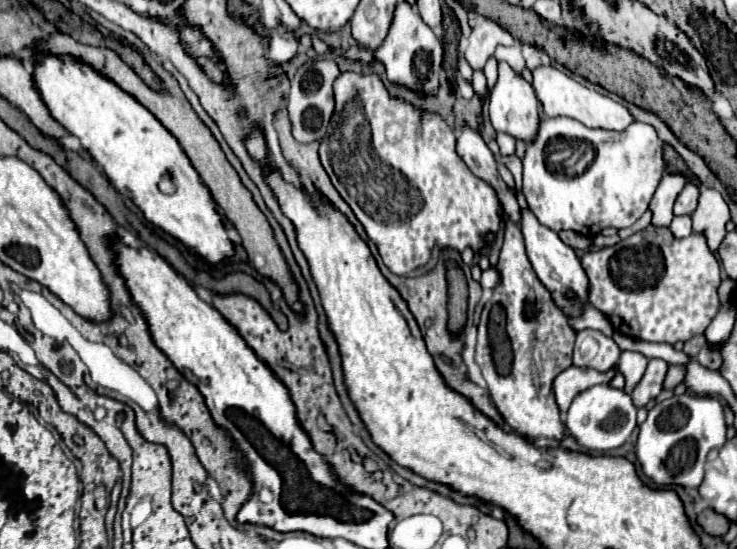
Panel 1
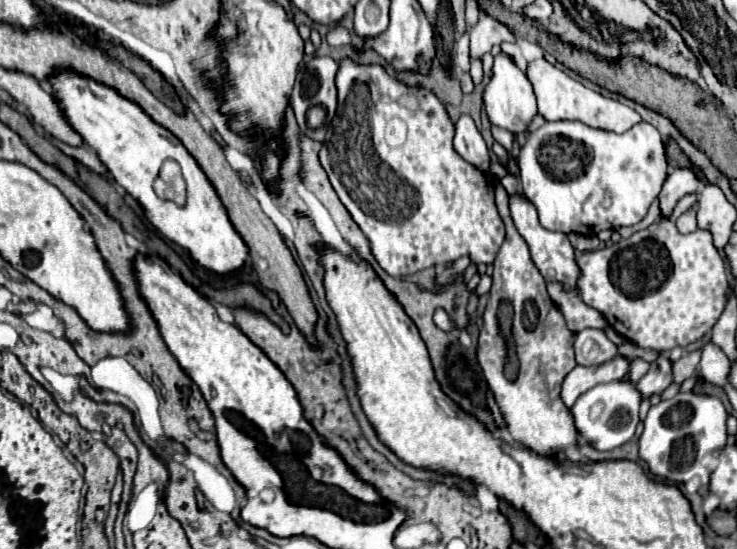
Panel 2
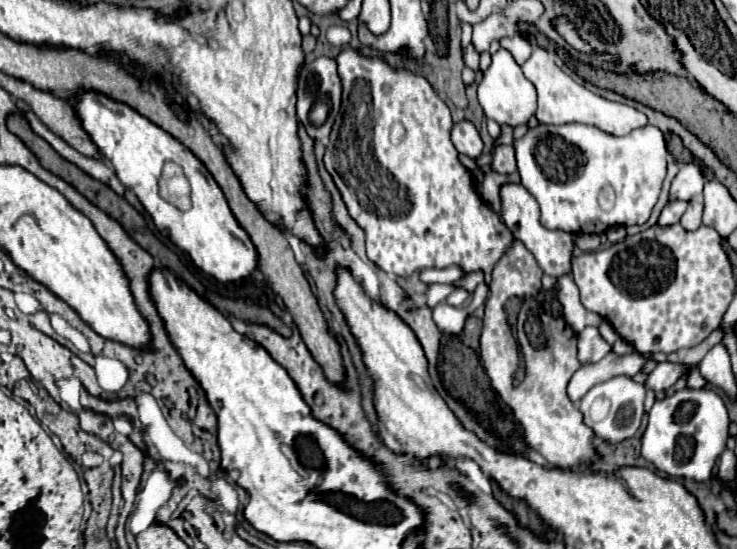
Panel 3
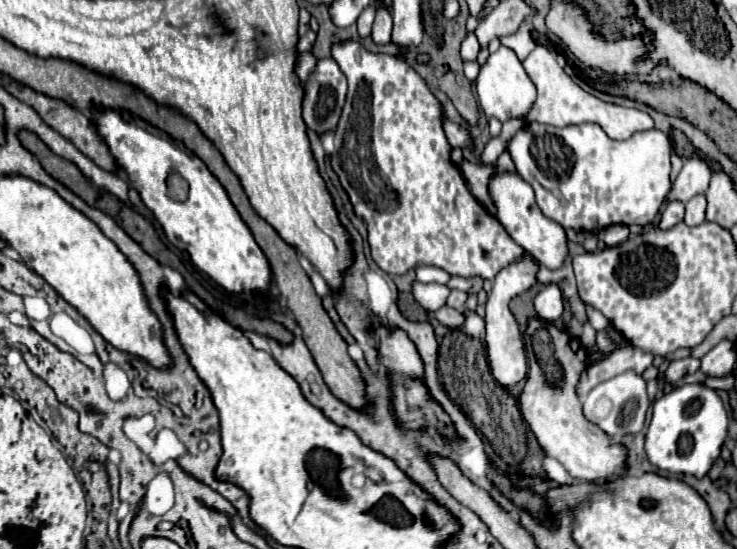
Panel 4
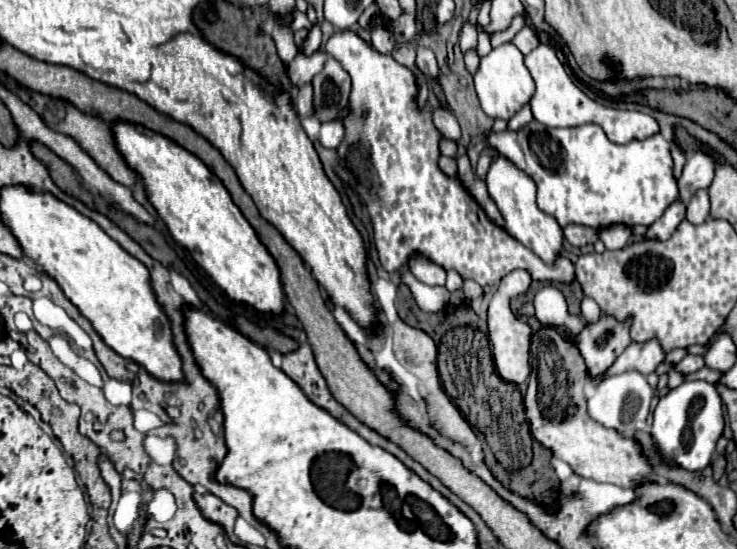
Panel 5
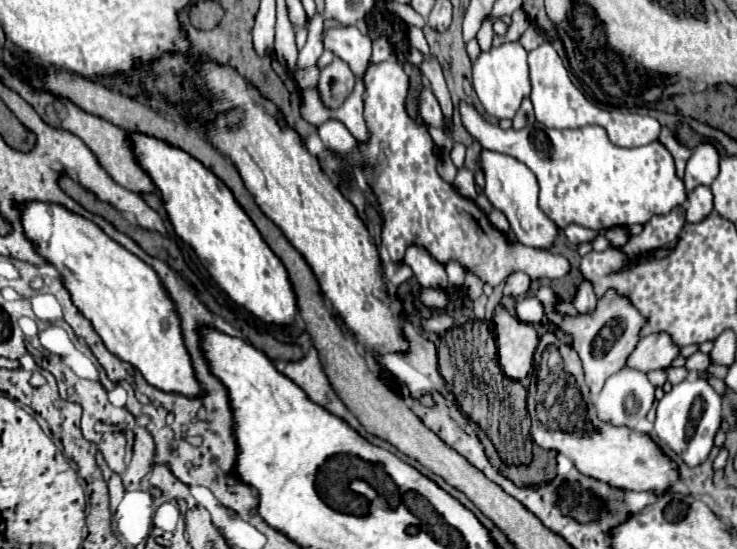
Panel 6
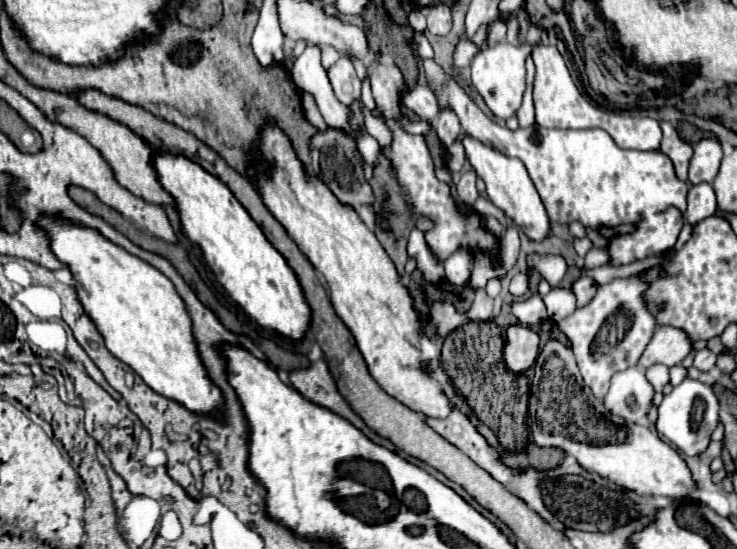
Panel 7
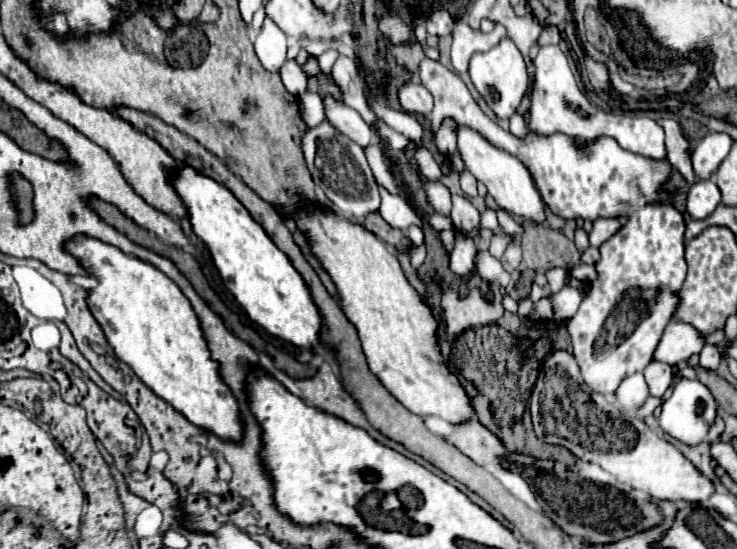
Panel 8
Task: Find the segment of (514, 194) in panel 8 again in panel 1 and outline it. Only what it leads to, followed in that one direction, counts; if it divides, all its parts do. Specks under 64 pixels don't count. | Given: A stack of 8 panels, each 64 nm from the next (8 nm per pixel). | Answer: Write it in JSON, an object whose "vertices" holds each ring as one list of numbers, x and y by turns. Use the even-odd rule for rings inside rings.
{"vertices":[[522,210,522,234,524,234,524,242,526,242,526,254,532,262,532,268,538,276,538,280,546,286,546,290,550,292,552,302,568,316,568,318,578,318,582,316,584,306,588,304,588,276,580,264,580,258,576,256,576,252,564,244,558,234,550,228,544,228,536,216,532,214,532,210]]}

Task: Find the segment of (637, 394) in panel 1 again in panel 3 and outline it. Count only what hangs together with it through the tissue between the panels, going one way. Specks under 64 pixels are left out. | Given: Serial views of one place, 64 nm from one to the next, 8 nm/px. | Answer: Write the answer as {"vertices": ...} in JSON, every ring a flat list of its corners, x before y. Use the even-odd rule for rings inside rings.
{"vertices":[[658,362,656,368,648,374,644,388,646,390,654,390,654,392,662,392,666,388,670,388,682,374,684,374,684,366,682,364,672,364,672,362]]}

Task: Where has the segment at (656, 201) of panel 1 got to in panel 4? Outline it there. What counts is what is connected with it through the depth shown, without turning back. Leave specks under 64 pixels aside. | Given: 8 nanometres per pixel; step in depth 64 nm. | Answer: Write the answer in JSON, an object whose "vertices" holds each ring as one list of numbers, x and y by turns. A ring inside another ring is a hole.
{"vertices":[[700,156,688,158,670,188,670,200,688,202,692,196,704,194,708,188,710,176,712,174,710,174,710,168,704,158,700,158]]}

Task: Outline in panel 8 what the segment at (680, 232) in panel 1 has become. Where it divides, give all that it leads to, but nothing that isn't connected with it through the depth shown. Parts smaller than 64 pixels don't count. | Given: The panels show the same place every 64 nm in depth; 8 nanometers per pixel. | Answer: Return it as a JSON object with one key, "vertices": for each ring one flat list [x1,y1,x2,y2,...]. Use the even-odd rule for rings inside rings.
{"vertices":[[714,178,700,180,688,188,686,212,692,216,692,220,708,218,718,204,720,204,720,190,716,188]]}

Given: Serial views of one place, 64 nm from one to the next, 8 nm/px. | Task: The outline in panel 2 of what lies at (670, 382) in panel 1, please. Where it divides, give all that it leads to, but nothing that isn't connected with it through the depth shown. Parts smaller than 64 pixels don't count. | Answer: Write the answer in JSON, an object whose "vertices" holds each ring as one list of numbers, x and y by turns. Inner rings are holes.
{"vertices":[[700,350,684,354,680,360,676,360,672,364,672,378,674,378,674,382,682,384,686,378,690,378,696,372,696,368,698,368,698,360,700,360]]}

